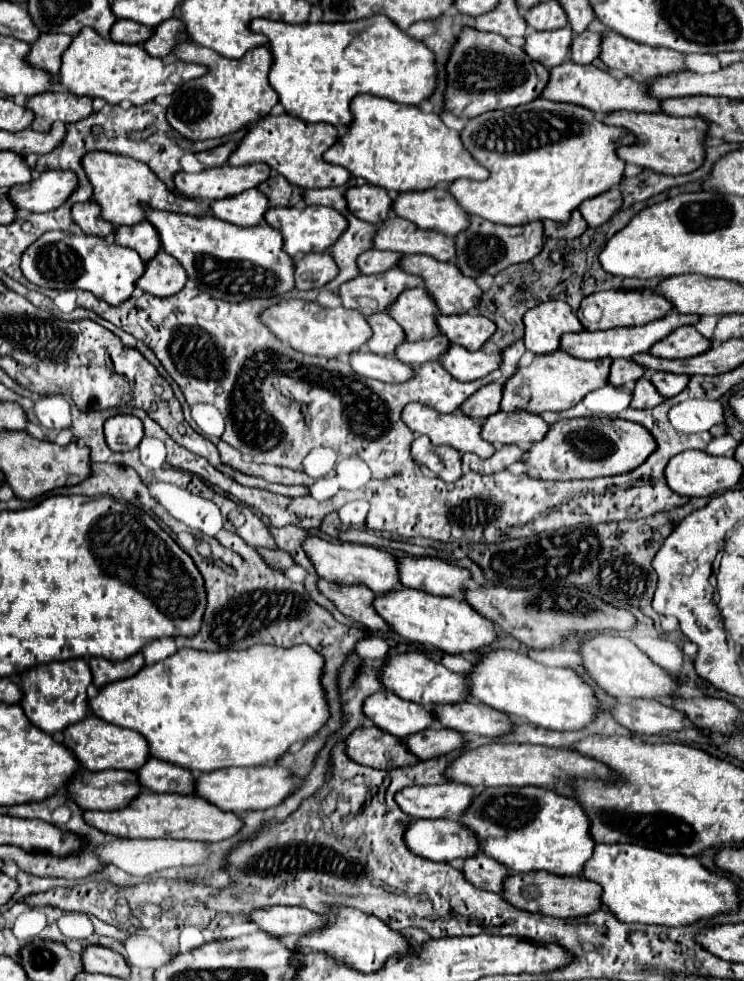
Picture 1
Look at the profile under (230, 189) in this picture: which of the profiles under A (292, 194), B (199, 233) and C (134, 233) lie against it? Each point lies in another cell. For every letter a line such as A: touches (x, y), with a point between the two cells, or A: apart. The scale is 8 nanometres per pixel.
A: touches (263, 180)
B: apart
C: apart

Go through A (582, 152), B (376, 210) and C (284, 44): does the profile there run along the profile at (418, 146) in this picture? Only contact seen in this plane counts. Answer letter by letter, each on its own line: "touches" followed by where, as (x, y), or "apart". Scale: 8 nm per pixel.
A: touches (475, 161)
B: touches (377, 185)
C: touches (378, 96)

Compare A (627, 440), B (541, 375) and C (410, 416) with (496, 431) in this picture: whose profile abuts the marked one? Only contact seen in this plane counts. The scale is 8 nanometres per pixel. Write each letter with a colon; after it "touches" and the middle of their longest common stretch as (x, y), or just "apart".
A: touches (543, 436)
B: touches (521, 410)
C: touches (483, 438)

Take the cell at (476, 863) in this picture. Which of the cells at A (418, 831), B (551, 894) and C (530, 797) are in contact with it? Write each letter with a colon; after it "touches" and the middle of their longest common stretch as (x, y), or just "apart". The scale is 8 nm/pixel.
A: touches (472, 855)
B: touches (504, 881)
C: touches (496, 859)

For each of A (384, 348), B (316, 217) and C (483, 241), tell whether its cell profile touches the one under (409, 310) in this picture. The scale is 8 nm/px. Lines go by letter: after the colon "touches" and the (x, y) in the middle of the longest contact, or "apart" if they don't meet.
A: touches (397, 323)
B: apart
C: apart

